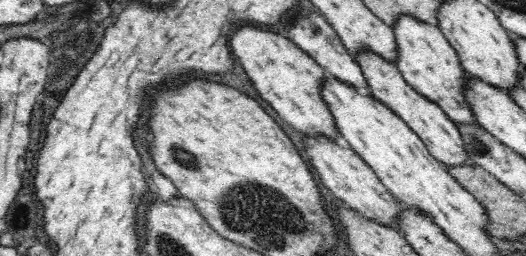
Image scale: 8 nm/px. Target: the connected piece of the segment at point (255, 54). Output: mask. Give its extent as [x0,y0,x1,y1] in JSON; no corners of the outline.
[230,24,350,147]

